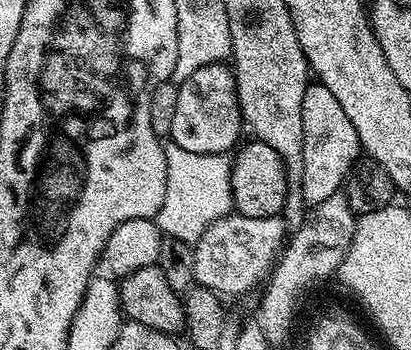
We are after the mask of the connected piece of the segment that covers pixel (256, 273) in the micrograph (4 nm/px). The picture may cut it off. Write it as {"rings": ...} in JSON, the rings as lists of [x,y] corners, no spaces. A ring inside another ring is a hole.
{"rings":[[[230,212],[211,223],[193,246],[194,283],[220,296],[243,294],[272,271],[286,242],[283,217],[252,218]]]}

